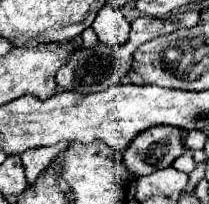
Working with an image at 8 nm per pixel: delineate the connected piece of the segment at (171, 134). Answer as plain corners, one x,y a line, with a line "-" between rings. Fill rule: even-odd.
152,126
152,130
144,130
124,152
124,164
136,176
170,166
186,150
182,134
184,132
176,130
176,126

